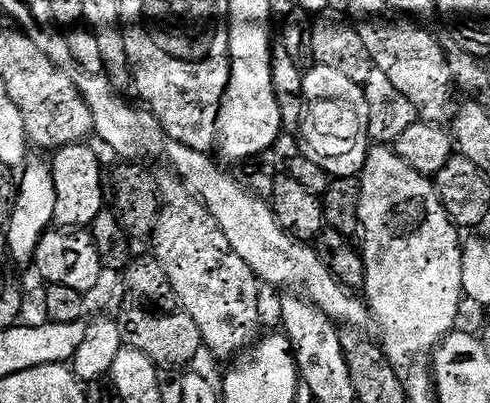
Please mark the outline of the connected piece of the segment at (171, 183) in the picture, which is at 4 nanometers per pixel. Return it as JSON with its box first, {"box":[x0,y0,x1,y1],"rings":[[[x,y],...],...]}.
{"box":[151,177,262,359],"rings":[[[162,177],[159,182],[159,213],[151,235],[152,257],[160,262],[163,272],[167,272],[167,280],[171,284],[173,294],[181,301],[178,302],[180,309],[186,310],[191,320],[195,320],[201,333],[202,347],[206,351],[210,350],[217,358],[236,359],[254,345],[262,333],[262,287],[252,268],[233,251],[227,236],[217,227],[217,221],[211,217],[201,199],[194,196],[180,178],[168,177]]]}

